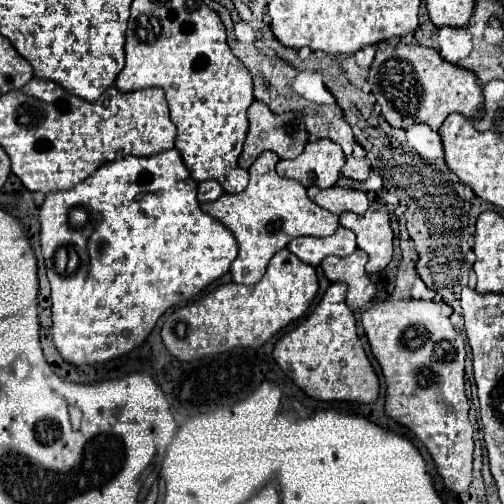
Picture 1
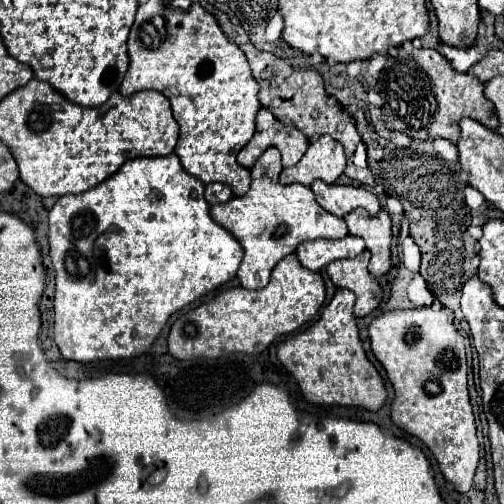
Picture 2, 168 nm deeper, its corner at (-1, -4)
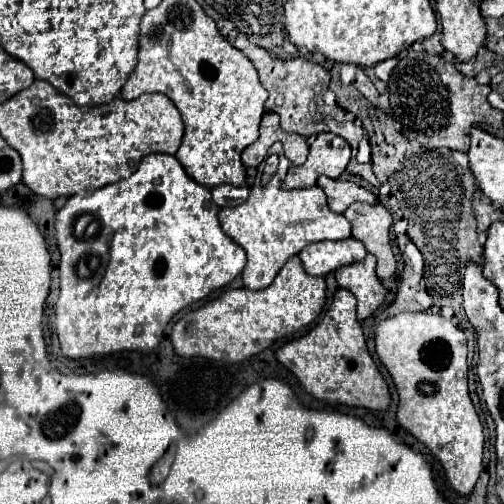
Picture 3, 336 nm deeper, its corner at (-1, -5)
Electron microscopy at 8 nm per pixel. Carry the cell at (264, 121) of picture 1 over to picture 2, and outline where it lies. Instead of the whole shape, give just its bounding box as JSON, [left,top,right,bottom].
[238,107,308,169]

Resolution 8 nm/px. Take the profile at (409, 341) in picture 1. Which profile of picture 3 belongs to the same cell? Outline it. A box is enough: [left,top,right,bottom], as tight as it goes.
[374,312,484,494]

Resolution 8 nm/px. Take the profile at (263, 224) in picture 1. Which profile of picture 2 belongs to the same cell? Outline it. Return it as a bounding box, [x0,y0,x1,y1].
[212,147,348,289]

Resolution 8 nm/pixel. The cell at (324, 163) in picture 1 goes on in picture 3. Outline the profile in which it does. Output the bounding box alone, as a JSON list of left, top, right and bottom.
[282,132,352,190]

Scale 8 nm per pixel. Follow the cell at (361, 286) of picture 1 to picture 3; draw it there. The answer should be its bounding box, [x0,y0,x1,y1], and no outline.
[336,254,386,320]

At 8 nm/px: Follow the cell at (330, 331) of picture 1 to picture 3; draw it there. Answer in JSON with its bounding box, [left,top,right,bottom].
[276,288,390,410]

